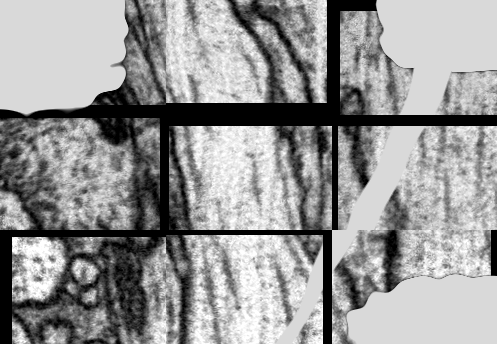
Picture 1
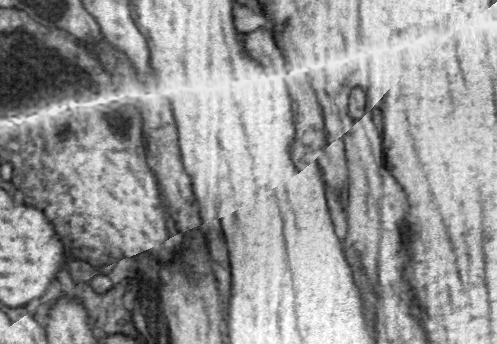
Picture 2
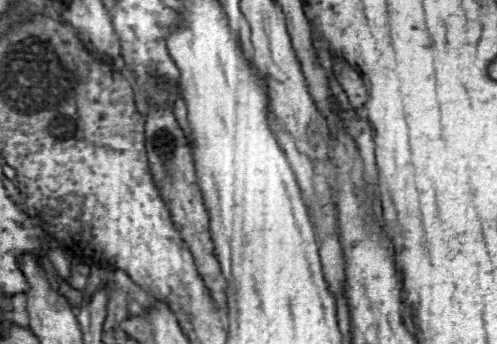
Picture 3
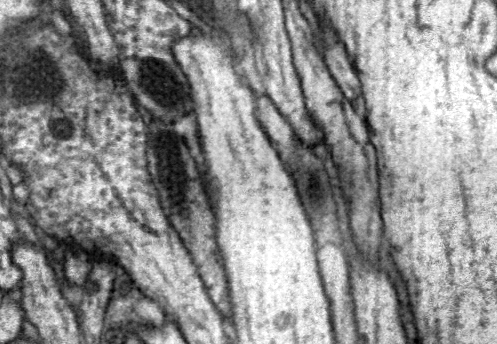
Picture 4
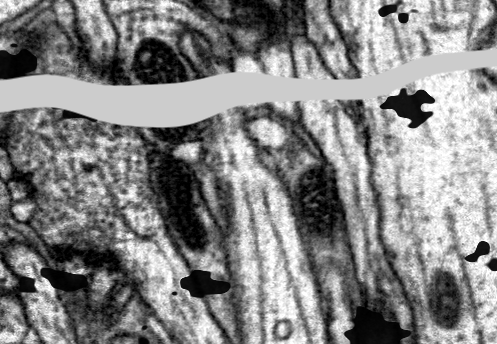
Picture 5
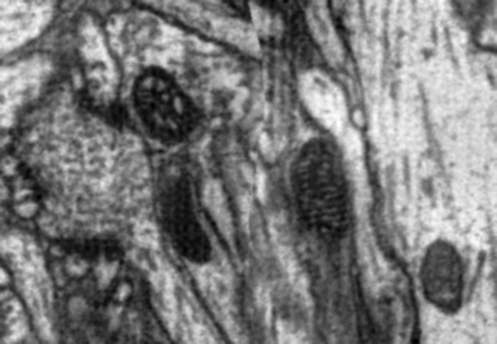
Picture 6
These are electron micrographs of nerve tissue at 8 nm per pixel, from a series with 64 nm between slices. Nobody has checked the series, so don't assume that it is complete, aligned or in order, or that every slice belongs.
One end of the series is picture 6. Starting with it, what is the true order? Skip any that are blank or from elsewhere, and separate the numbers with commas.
6, 5, 4, 3, 2, 1

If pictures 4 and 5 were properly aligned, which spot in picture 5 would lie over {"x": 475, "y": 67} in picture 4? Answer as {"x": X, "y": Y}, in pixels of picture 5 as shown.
{"x": 476, "y": 78}

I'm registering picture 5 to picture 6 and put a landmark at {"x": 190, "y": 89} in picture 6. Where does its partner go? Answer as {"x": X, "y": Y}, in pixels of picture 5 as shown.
{"x": 189, "y": 62}

